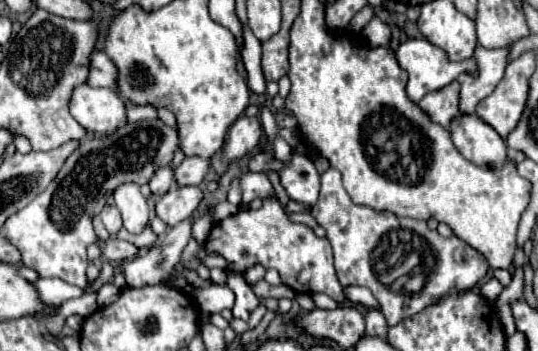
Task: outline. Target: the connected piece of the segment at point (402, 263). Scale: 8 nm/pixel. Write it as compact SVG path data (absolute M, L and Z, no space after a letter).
M333 167L321 175L321 195L317 205L313 205L311 209L311 215L327 231L327 239L333 247L335 273L339 283L343 287L345 285L367 287L381 303L381 311L389 327L401 323L403 319L419 313L421 309L433 303L441 303L449 295L457 295L473 289L473 285L477 285L489 271L489 263L481 253L477 253L457 237L449 237L449 239L441 237L437 231L431 231L427 223L421 219L397 217L389 211L375 211L365 205L355 205L341 185L341 173Z

